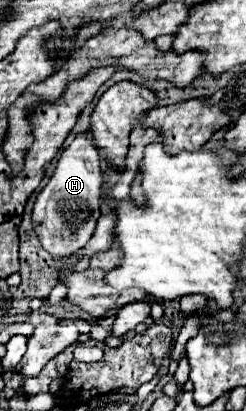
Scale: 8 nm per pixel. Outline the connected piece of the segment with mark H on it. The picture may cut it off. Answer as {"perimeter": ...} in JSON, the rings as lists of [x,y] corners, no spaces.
{"perimeter":[[[89,132],[75,136],[71,146],[67,146],[57,162],[55,174],[49,184],[39,192],[33,208],[33,228],[41,244],[55,258],[71,256],[81,250],[93,236],[99,218],[99,192],[101,192],[101,156],[99,148],[93,144]]]}

